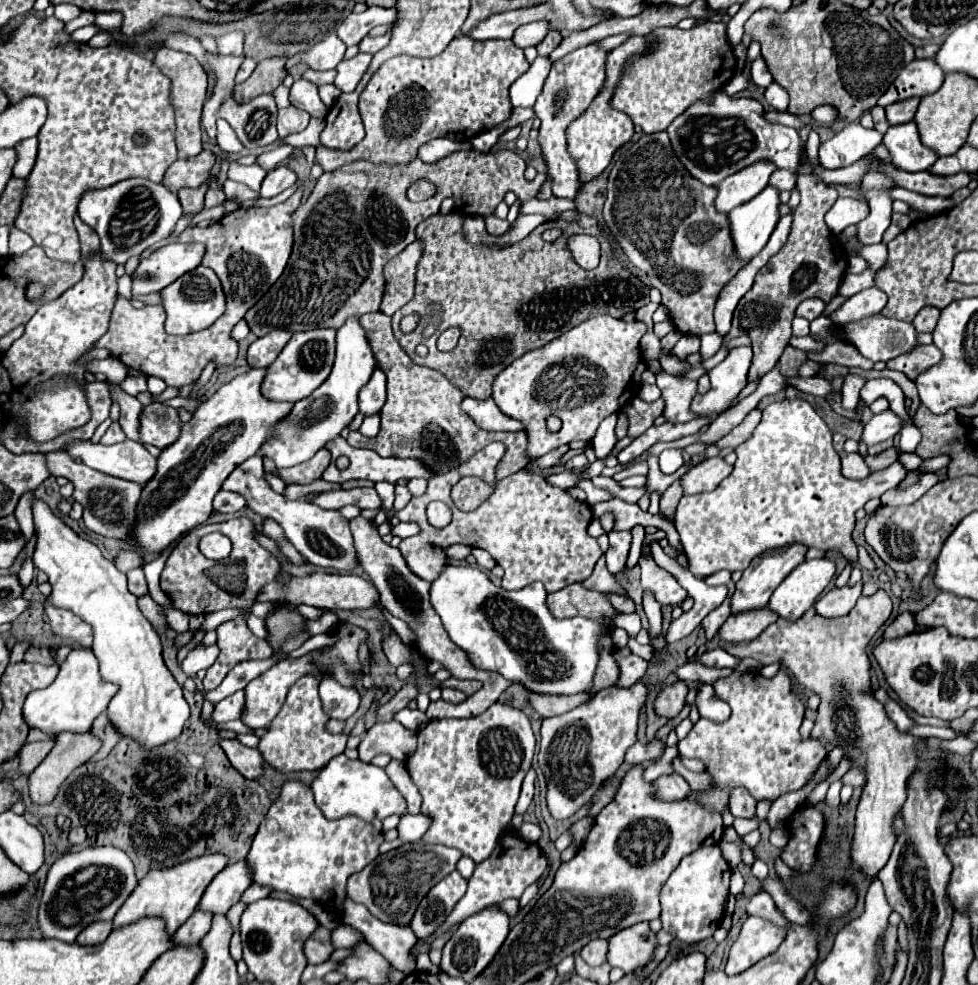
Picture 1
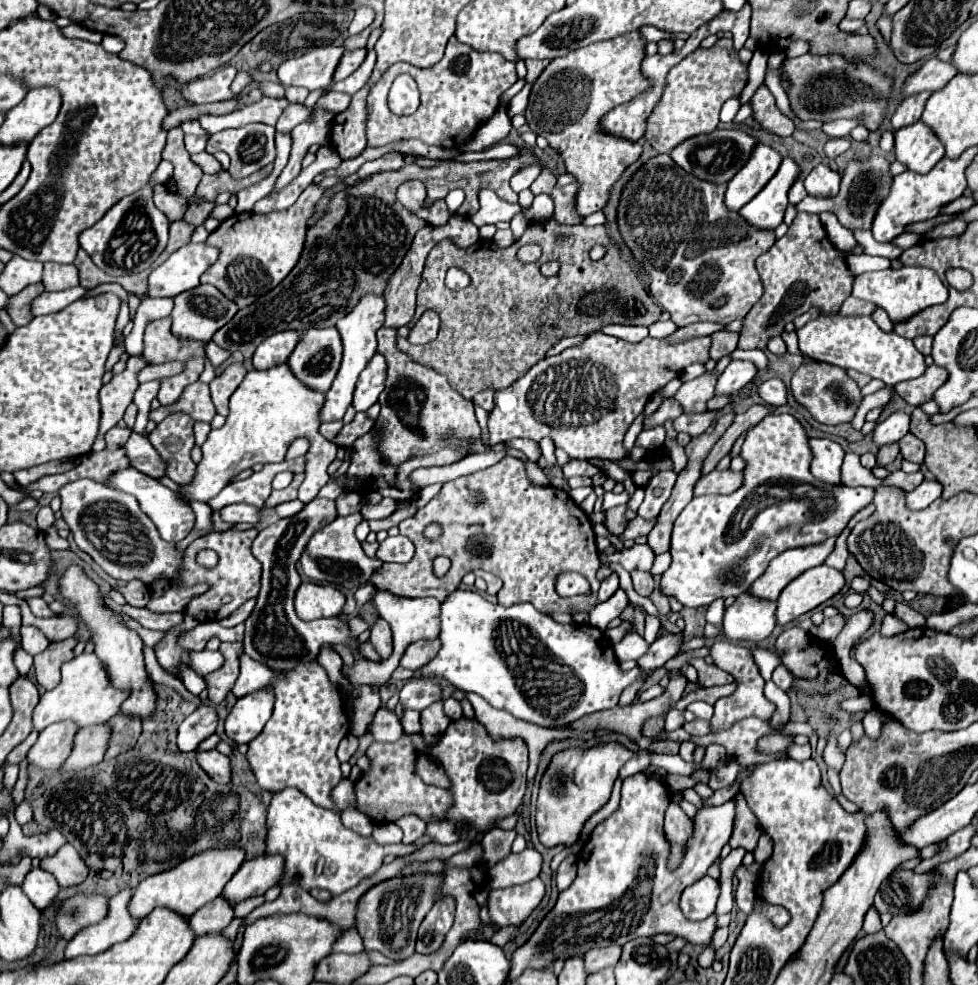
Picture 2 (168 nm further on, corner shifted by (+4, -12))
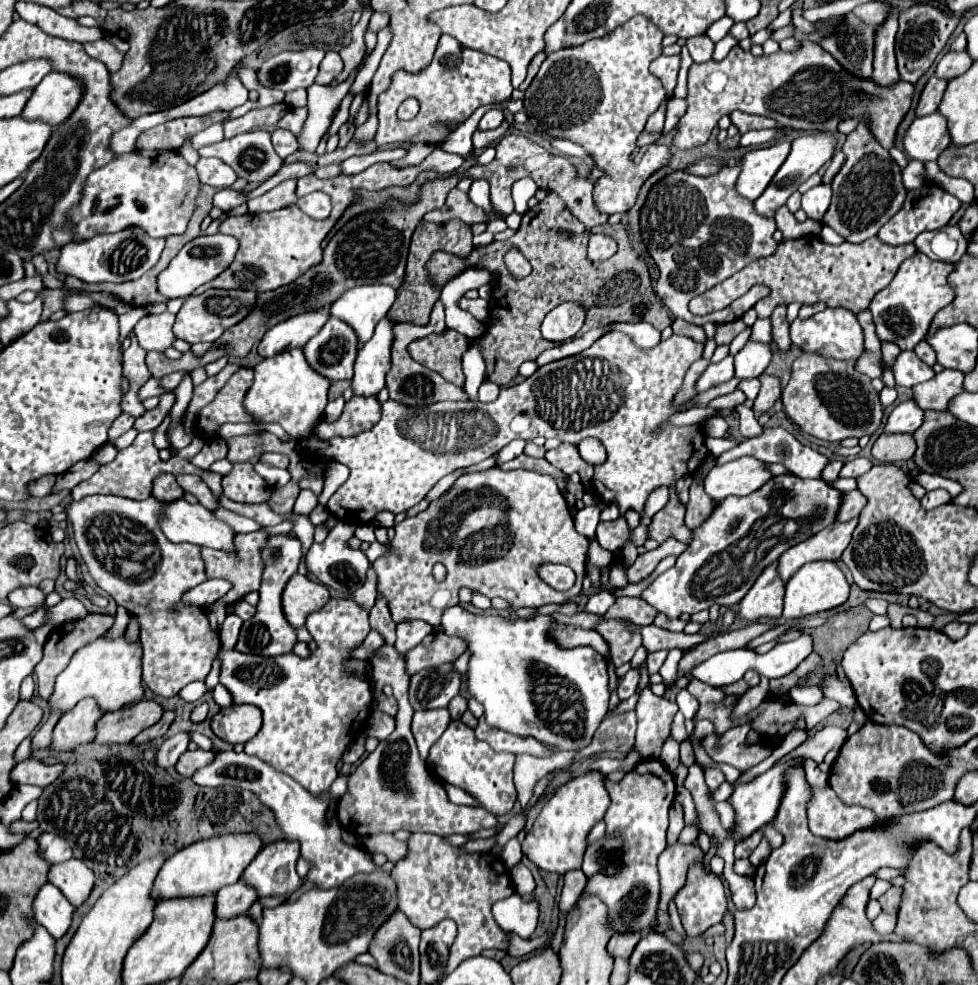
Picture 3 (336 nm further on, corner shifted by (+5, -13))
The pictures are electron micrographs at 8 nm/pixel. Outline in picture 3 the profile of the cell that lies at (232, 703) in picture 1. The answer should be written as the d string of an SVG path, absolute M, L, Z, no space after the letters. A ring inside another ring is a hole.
M180 731L174 737L166 739L156 753L156 763L164 769L172 769L180 759L180 755L188 749L188 743L190 743L190 731Z

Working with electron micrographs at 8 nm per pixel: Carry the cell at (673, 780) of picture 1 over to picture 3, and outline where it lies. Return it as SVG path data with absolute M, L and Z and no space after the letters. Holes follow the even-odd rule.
M680 843L668 845L660 857L658 857L658 871L660 871L660 917L656 931L666 931L670 927L668 917L668 901L680 891L686 883L686 873L690 865L700 861L704 857L704 851L698 847L698 843Z

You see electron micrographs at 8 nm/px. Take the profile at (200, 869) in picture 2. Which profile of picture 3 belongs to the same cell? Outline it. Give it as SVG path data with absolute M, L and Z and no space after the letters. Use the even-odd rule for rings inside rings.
M234 833L224 837L212 837L208 841L196 841L188 845L174 857L170 857L160 875L156 875L152 895L156 899L174 899L174 897L204 897L216 895L224 885L232 885L240 879L242 871L262 849L262 841L254 833Z

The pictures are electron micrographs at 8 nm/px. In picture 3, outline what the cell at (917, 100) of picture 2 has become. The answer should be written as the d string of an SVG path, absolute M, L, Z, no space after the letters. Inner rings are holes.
M930 77L926 87L922 89L920 93L920 99L918 99L918 105L916 105L916 117L924 117L924 115L930 115L938 109L940 101L942 101L942 93L946 89L946 83L944 79L936 79L936 77Z

